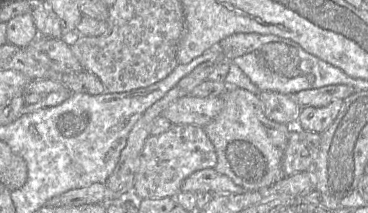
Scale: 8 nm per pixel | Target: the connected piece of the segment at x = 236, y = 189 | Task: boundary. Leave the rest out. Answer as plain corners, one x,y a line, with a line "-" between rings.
213,168
192,173
182,182
181,191
211,192
213,194
225,192
244,194
247,192
246,189
235,184
231,178
218,173

